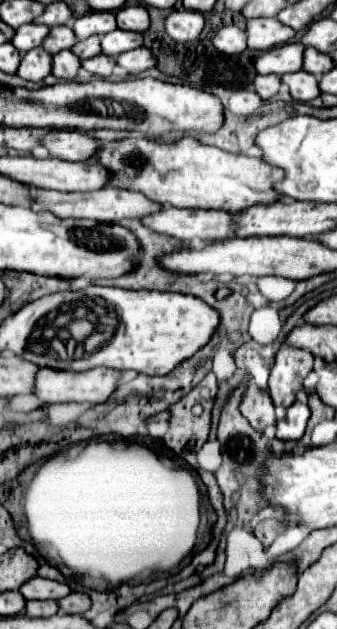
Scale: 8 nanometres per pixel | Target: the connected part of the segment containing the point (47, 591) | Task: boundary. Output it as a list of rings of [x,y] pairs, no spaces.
[[[35,576],[29,582],[25,582],[19,588],[19,592],[27,600],[59,600],[59,598],[65,598],[67,594],[71,594],[71,588],[69,588],[69,584]]]

